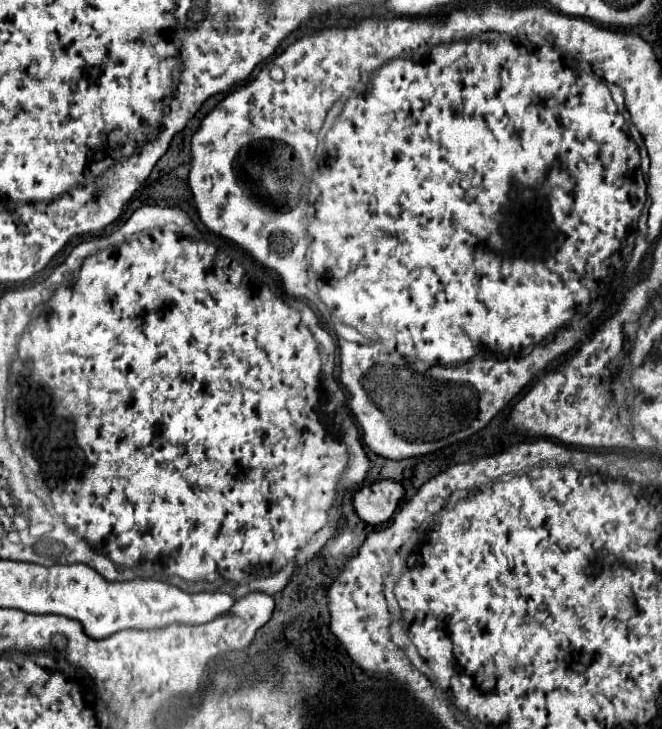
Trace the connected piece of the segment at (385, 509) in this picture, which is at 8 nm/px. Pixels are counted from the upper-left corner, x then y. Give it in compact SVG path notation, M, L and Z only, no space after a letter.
M376 480L372 484L362 486L356 490L352 504L360 520L366 524L378 526L394 514L396 506L404 498L404 488L396 480Z

